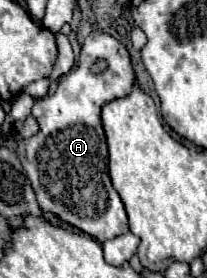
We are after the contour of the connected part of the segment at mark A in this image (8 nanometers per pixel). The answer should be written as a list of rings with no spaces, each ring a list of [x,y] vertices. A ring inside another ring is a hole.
[[[90,33],[82,45],[76,67],[60,79],[52,95],[36,99],[32,115],[38,119],[40,131],[18,145],[20,163],[32,183],[40,209],[94,237],[98,243],[128,231],[124,203],[108,177],[108,151],[100,123],[100,107],[128,95],[132,85],[134,71],[126,47],[112,35]],[[58,125],[64,125],[64,129],[56,129]]]

